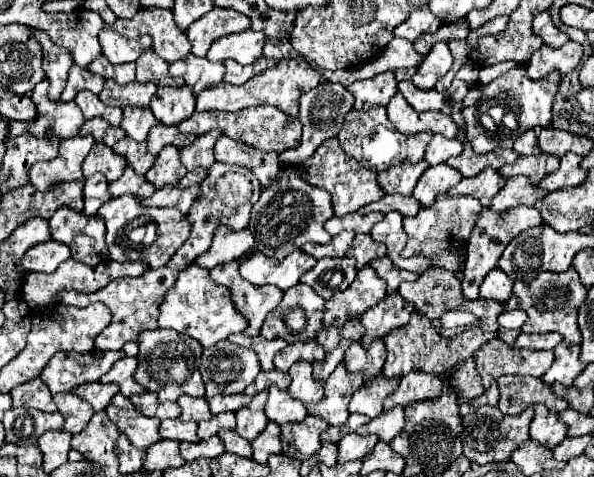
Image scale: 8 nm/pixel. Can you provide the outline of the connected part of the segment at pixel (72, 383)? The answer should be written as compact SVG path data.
M92 350L86 354L58 352L52 356L50 364L46 364L40 378L50 388L52 394L70 392L80 384L98 382L100 376L106 374L110 366L120 358L124 358L122 350L118 352Z

